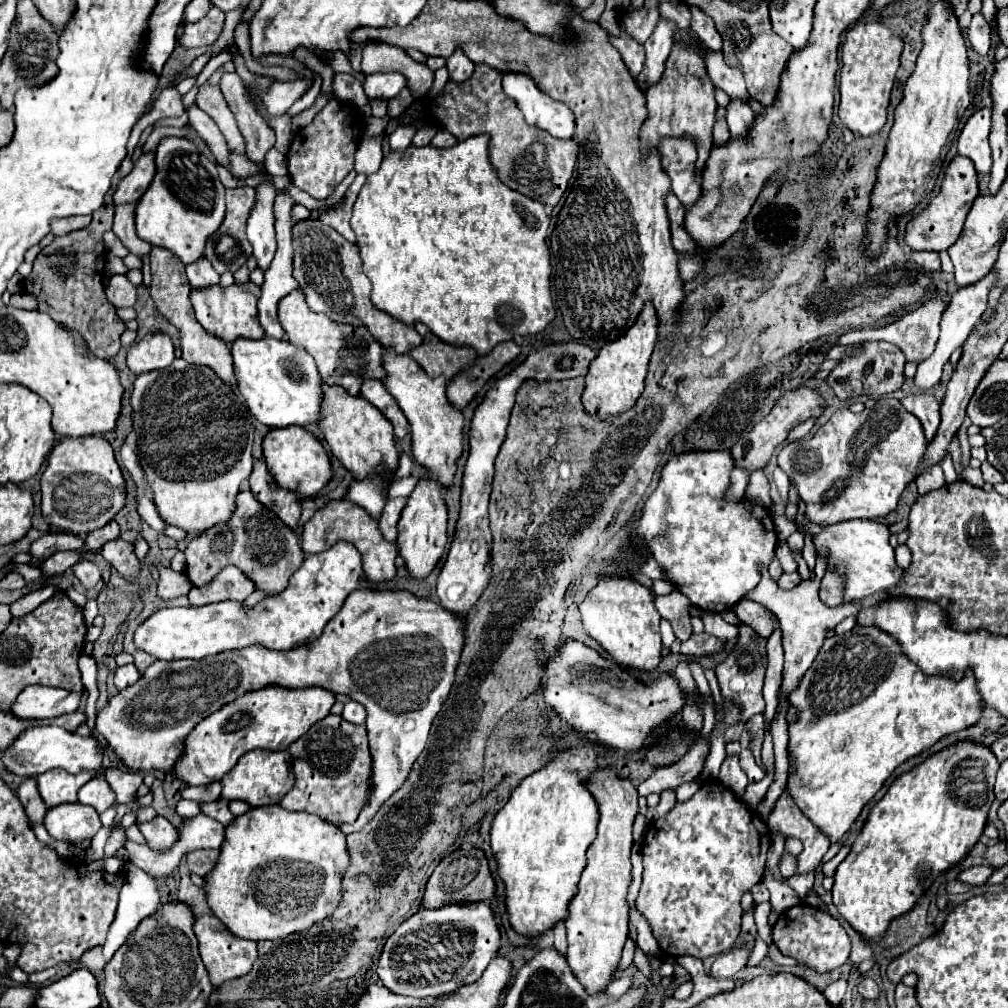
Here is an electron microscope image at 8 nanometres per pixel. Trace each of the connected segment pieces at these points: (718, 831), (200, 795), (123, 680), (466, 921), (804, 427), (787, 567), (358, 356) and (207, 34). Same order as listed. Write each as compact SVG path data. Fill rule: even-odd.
M711 779L711 781L705 781L703 783L703 789L699 789L691 799L687 799L685 803L677 803L665 817L659 817L655 819L651 825L649 825L649 831L647 831L647 837L645 837L645 843L643 843L643 885L641 885L641 891L635 899L635 905L639 909L639 913L649 921L649 927L651 927L651 933L653 937L657 939L659 947L663 953L671 955L671 957L677 957L677 955L693 955L697 959L705 959L705 957L711 957L711 955L719 955L719 953L725 953L729 951L739 933L741 933L741 897L745 891L749 891L753 885L757 885L763 875L765 875L765 855L767 855L767 849L771 845L771 831L767 827L767 823L761 819L761 817L755 817L743 803L741 799L737 799L737 795L733 795L731 791L727 791L717 779ZM689 825L693 827L693 833L687 841L681 841L679 839L679 833L681 829Z
M211 783L211 785L199 785L199 787L185 787L183 789L183 799L191 801L215 801L221 795L221 783Z
M123 665L123 667L117 667L117 671L115 671L115 687L121 691L121 689L133 685L139 677L141 677L141 673L137 671L135 665Z
M463 903L463 905L445 905L439 911L419 909L413 917L397 927L397 931L387 939L383 953L377 961L377 975L381 983L397 993L409 997L443 997L457 991L463 985L475 983L489 961L497 955L499 949L499 927L495 923L493 911L487 903Z
M810 418L807 421L797 425L793 430L789 432L789 435L787 437L787 441L795 441L797 439L803 438L806 436L809 431L812 429L814 424L816 423L815 418Z
M779 541L776 549L776 556L781 563L781 567L784 573L792 573L797 571L798 564L794 560L790 548L787 548L788 545L786 541Z
M301 289L291 291L279 303L279 321L287 333L287 339L295 345L305 347L323 375L327 385L341 385L351 395L359 395L363 381L367 379L385 379L383 369L383 347L373 339L365 327L353 327L345 323L335 323L325 315L319 315L309 309Z
M213 7L213 11L207 15L207 19L201 19L199 23L185 23L183 35L179 37L179 45L183 47L209 47L219 37L225 23L225 13Z

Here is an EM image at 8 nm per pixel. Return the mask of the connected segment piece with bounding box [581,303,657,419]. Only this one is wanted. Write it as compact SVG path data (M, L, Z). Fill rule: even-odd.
M647 303L639 315L639 319L615 341L607 343L595 361L589 367L585 377L585 391L583 391L583 409L589 415L599 419L609 419L613 415L621 415L635 407L637 399L645 389L647 365L657 341L657 315L651 303Z

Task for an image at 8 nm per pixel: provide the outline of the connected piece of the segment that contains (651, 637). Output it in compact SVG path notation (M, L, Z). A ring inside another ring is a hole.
M607 577L599 581L579 609L583 615L585 633L593 637L619 665L639 671L653 671L659 665L663 651L659 633L661 615L655 609L647 587L639 585L635 579Z

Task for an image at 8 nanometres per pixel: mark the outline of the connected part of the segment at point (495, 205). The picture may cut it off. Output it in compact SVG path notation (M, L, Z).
M479 135L465 139L457 143L451 149L435 149L431 145L427 147L409 147L405 153L395 153L391 151L383 163L381 169L373 175L367 177L367 183L363 185L359 199L353 205L353 217L351 217L351 227L357 235L357 247L359 255L363 259L363 273L371 279L373 291L371 291L371 303L379 311L387 311L391 317L405 325L415 325L421 321L427 325L441 341L457 347L473 347L477 355L487 355L497 343L503 341L513 341L515 335L537 335L547 329L547 325L555 319L555 307L551 299L551 263L549 263L549 249L547 249L547 227L549 227L549 217L545 213L545 207L539 201L533 201L521 193L511 191L497 179L497 171L489 163L487 155L487 143L489 135Z

